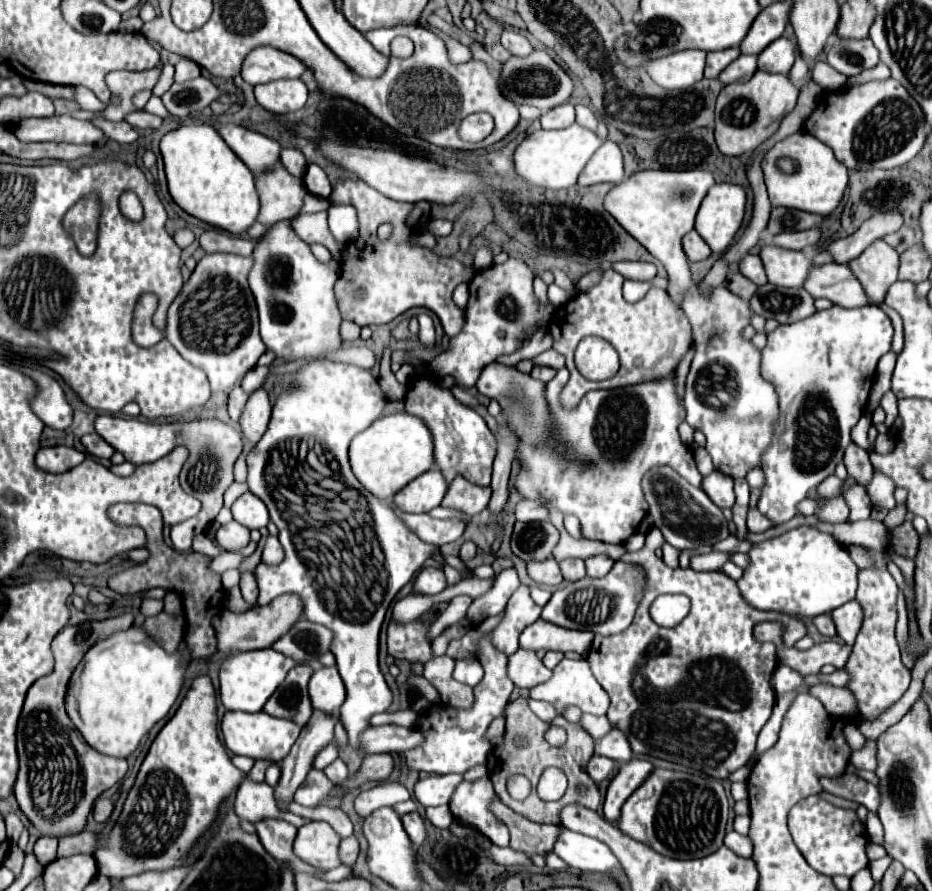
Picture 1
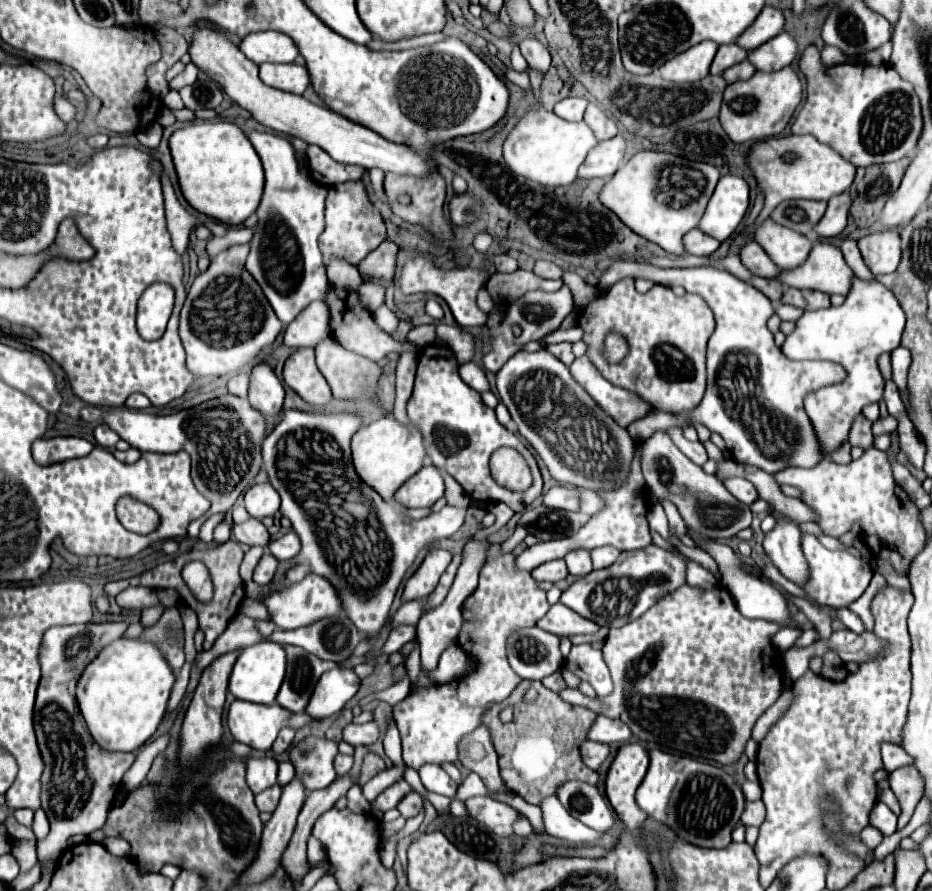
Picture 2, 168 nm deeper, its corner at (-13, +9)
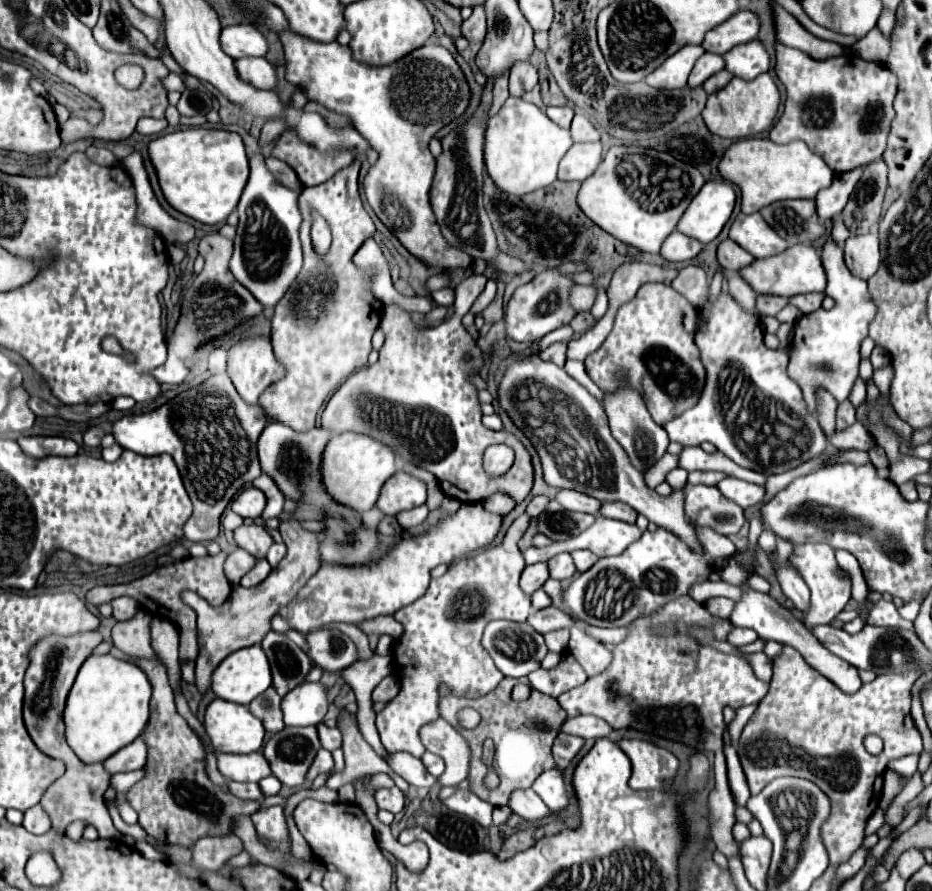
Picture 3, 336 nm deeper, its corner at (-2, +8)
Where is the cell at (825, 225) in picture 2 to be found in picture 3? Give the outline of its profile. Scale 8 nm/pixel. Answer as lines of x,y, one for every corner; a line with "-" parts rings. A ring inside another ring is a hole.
854,169
852,173
838,173
836,181
832,181
832,185
828,189
822,189
816,195
816,211
822,223
834,219
836,215
842,213
842,209
846,207
850,193
854,191
854,185
860,179
862,169

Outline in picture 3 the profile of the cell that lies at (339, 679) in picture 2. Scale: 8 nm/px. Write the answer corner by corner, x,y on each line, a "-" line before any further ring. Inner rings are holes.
302,683
296,689
288,691
282,699
282,713
286,725
318,725
328,711
328,689
324,683

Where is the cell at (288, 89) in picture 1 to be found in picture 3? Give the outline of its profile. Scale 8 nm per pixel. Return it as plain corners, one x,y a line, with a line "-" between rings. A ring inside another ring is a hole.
244,57
236,61
236,69
240,69
240,77
256,89
274,89
278,85
276,67
262,57

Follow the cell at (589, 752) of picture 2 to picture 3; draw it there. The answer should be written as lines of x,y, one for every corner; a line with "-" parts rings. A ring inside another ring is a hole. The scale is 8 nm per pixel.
560,733
556,737
556,741
554,741
554,747
552,747
552,753
556,757
556,765
560,769
566,769
582,747
584,747
584,739
582,737

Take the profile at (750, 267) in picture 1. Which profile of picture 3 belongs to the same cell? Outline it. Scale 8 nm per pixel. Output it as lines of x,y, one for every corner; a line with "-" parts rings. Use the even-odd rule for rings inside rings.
726,239
718,247
718,261
720,261
722,269
726,269
726,271
740,271
740,269
752,265
754,257
746,249
742,249
738,243
734,243
732,239

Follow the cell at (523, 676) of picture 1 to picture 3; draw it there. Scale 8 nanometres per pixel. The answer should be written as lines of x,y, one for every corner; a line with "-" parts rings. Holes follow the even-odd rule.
490,621
486,625
484,637
482,637
484,649
490,653
494,659
496,667
506,675
506,677
526,677
532,671
540,669
540,663
544,655
548,653
544,645
544,637
536,633
528,623
514,623
514,621

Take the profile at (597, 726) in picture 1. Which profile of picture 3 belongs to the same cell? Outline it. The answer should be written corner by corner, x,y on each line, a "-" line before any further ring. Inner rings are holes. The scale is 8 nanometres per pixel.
564,655
560,665
546,671
546,669
538,669
534,673
528,675
532,689
550,695
550,697
558,697
560,693
566,693
574,687
580,687
588,677
584,673
584,669
580,669
580,665
576,665
572,655

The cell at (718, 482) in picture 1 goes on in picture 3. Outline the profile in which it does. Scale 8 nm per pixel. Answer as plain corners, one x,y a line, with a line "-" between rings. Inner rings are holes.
726,477
718,483
718,489
722,491
722,495
726,499
732,499
734,503
738,503
742,509
752,507
756,503
762,501
764,497
764,487
736,479
736,477

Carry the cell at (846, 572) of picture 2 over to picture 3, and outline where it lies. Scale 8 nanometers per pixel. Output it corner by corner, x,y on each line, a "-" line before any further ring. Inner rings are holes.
804,543
804,545
796,545
794,553
790,555
792,565
796,565
796,569
800,569
804,581
810,587
810,608
804,614
804,624
811,631
816,625
826,625
830,623
850,601
850,591
852,591
852,581
846,573
842,573
842,569
836,563
834,557
834,547
830,547
828,543

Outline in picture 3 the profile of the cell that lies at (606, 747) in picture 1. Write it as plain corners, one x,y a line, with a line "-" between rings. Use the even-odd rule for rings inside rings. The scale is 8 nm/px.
580,715
580,717
570,717
562,727
562,731
582,739
602,739
612,733
612,727
604,719
592,715

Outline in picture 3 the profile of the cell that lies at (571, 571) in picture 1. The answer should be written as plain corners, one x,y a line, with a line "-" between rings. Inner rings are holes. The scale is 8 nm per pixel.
560,553
560,555
552,557
548,561
548,567
550,567
550,577
558,579
558,581
560,579
570,579
576,573
576,565
572,561
572,555
568,555
568,553

